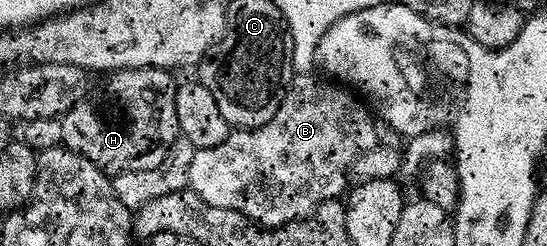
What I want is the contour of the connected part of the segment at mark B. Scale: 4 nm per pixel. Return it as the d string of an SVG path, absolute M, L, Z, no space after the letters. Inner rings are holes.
M308 74L297 75L291 84L279 97L276 113L264 125L229 131L220 144L196 150L190 164L189 185L191 191L196 191L205 200L201 201L207 207L228 208L260 224L291 225L307 217L317 204L324 203L329 197L339 197L339 192L345 191L344 175L349 175L352 161L361 152L377 147L373 113L355 95L339 96L332 88L323 92L319 82L311 80Z

